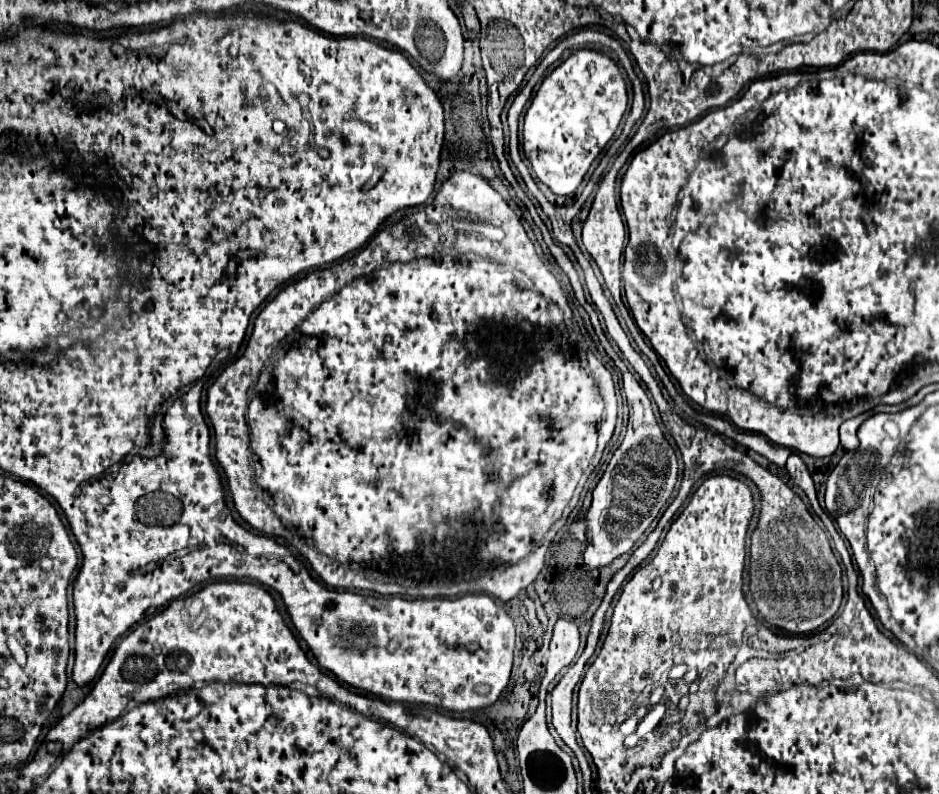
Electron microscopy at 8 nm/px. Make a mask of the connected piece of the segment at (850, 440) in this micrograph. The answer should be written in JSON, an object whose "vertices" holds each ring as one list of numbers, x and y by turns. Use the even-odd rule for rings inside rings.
{"vertices":[[864,413,842,423,842,427,840,427,840,443,842,443,844,449,850,451,850,449,856,449,856,447,858,447,856,431,858,431,858,427,862,425,862,421,864,421]]}

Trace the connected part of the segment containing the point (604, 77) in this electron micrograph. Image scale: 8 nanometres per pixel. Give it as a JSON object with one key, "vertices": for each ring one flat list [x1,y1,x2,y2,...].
{"vertices":[[574,51,542,81,524,119,522,147,536,177,556,195,574,193,592,161,616,133,626,107,626,81,618,65,600,51]]}

